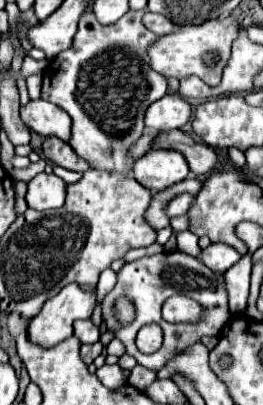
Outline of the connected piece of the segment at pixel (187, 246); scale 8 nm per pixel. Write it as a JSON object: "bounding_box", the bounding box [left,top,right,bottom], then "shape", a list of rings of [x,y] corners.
{"bounding_box":[175,230,201,258],"shape":[[[183,230],[183,232],[175,232],[175,238],[177,238],[177,250],[181,250],[181,252],[185,252],[189,256],[199,258],[201,248],[197,244],[199,238],[195,234],[191,234],[189,230]]]}

